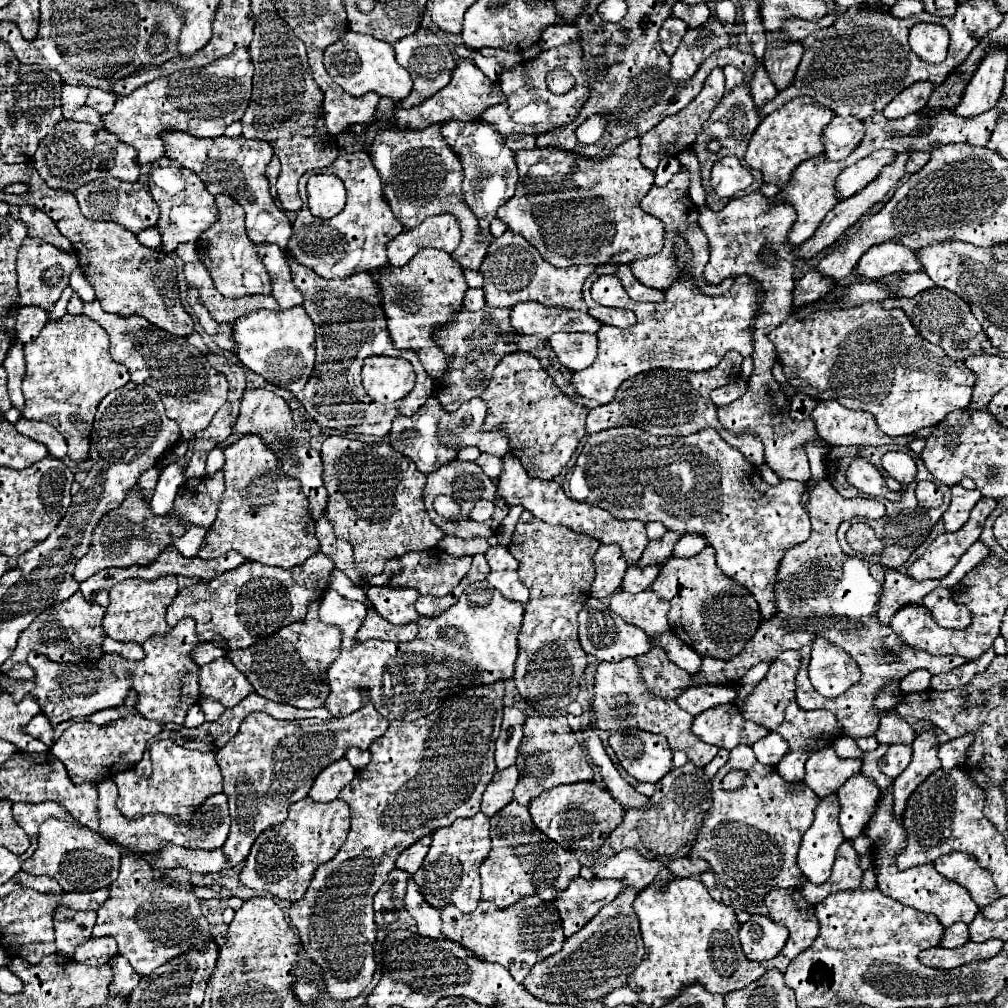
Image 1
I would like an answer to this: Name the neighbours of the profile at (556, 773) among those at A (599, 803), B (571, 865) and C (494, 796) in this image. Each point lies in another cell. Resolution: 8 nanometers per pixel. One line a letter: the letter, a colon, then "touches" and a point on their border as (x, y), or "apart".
A: touches (558, 785)
B: touches (520, 803)
C: touches (517, 781)

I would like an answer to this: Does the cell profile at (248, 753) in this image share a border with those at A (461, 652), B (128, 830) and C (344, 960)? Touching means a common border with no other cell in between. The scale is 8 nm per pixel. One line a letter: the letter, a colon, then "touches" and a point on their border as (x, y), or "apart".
A: touches (361, 705)
B: touches (229, 818)
C: touches (380, 736)

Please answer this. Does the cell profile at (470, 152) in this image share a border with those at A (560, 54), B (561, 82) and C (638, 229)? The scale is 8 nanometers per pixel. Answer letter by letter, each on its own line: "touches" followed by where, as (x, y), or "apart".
A: touches (493, 126)
B: apart
C: touches (515, 185)

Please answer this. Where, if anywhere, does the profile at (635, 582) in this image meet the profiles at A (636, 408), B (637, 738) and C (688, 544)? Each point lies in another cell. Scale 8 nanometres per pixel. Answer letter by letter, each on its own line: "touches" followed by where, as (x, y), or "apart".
A: apart
B: apart
C: apart

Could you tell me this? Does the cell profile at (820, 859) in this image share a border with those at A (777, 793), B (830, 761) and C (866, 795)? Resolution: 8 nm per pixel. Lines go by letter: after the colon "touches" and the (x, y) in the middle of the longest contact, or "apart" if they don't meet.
A: touches (802, 838)
B: touches (827, 793)
C: touches (838, 816)

